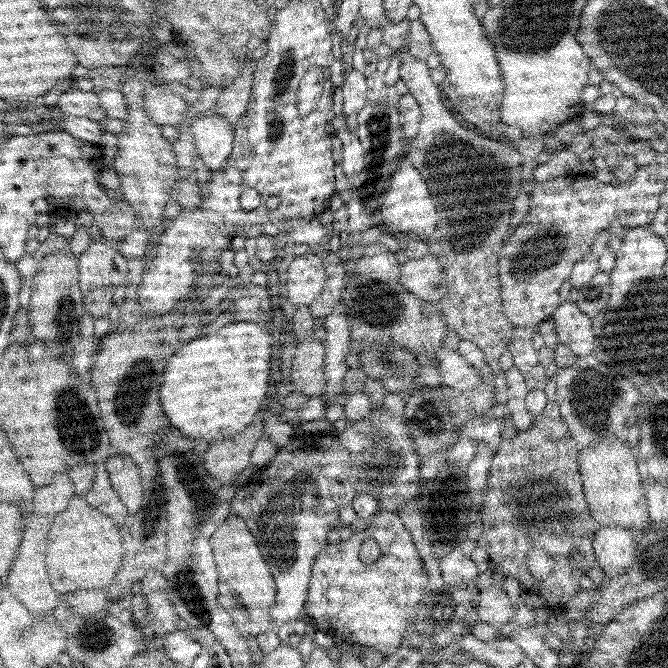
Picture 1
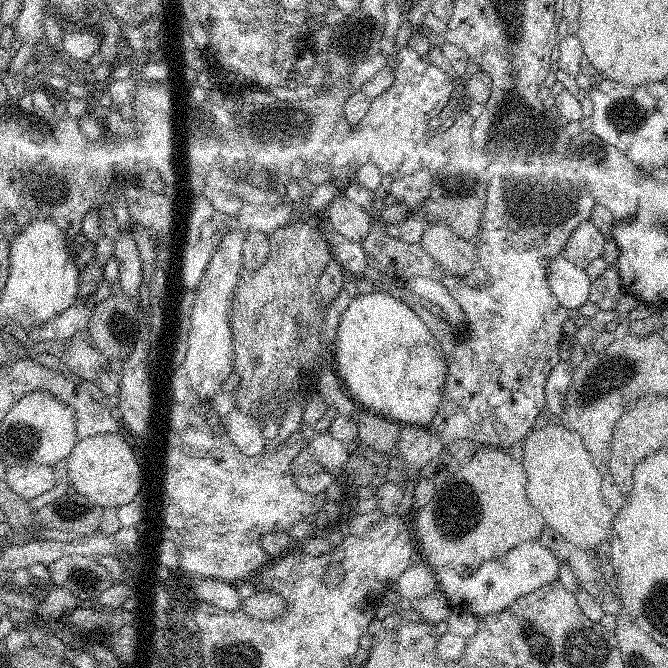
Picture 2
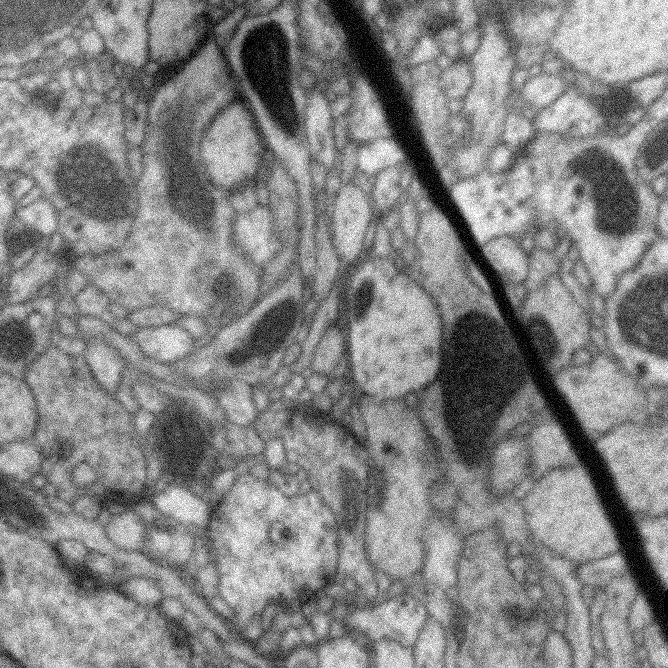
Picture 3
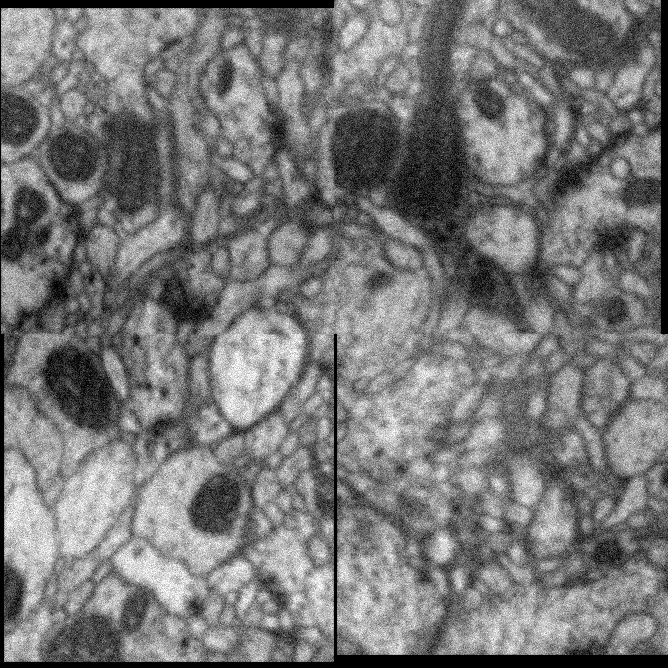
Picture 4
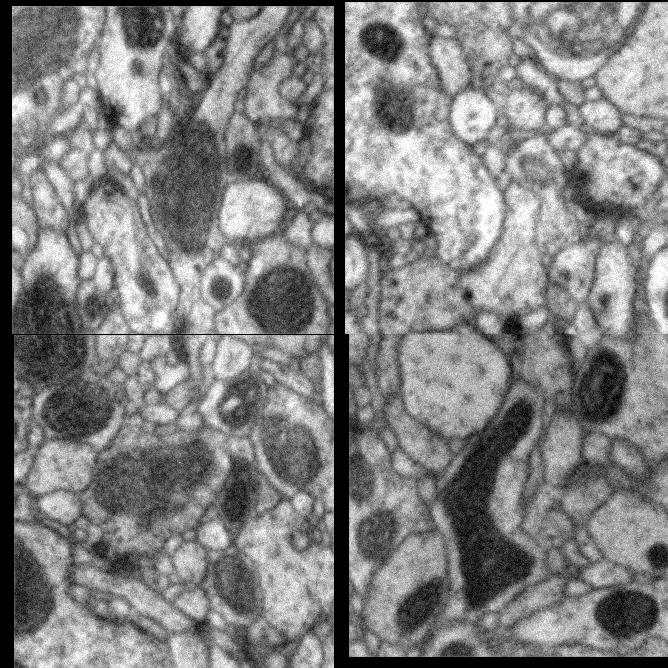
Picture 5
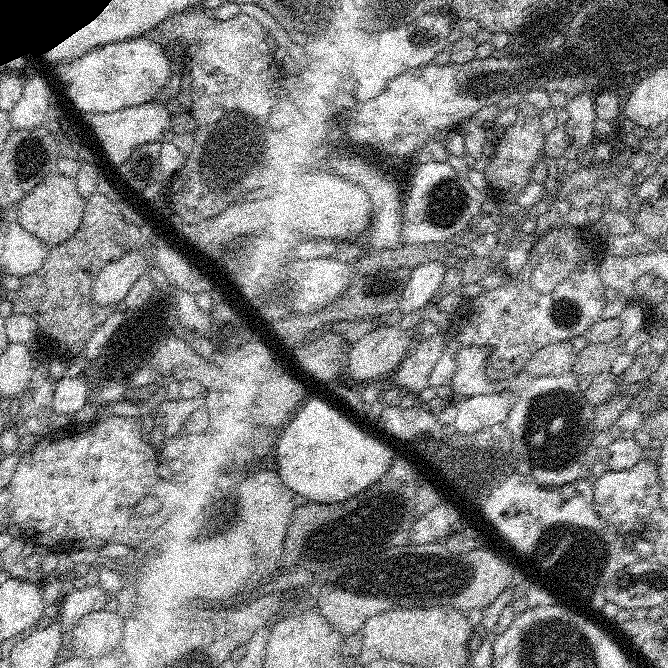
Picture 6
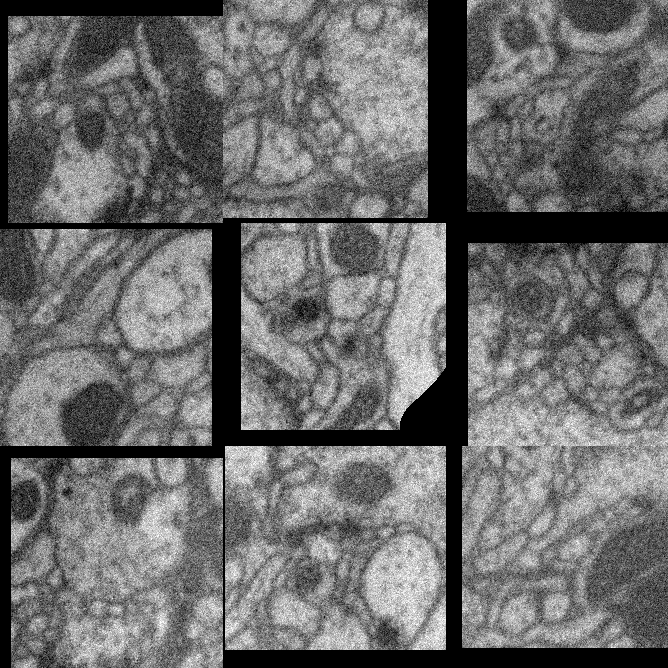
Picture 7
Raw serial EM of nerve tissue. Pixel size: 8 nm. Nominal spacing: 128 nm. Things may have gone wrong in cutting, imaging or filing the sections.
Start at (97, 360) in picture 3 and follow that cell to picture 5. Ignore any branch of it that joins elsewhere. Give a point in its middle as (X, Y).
(165, 377)

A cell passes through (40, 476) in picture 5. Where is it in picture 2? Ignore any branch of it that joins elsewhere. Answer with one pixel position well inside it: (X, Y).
(104, 468)

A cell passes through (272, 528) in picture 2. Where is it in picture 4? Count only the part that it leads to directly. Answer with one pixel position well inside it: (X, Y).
(383, 429)

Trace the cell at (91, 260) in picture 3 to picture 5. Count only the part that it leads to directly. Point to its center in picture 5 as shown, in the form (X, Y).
(183, 192)

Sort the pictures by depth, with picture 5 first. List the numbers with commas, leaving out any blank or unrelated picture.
5, 1, 3, 6, 7, 4, 2

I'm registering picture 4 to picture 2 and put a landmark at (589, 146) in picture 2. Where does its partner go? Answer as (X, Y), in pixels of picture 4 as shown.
(58, 142)

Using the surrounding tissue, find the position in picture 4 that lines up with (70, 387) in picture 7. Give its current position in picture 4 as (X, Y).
(197, 489)

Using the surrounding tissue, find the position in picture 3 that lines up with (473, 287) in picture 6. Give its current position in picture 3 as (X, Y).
(363, 98)

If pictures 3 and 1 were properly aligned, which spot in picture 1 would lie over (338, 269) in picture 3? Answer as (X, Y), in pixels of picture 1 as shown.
(303, 312)

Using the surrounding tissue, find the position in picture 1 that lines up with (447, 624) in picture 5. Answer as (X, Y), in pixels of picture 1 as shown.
(220, 624)

